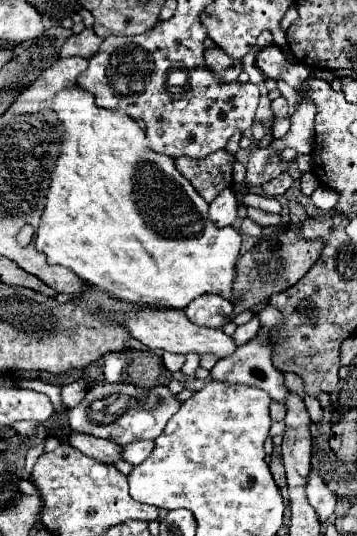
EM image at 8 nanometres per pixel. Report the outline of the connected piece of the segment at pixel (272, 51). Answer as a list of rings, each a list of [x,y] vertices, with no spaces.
[[[273,44],[273,46],[267,46],[267,48],[259,50],[259,54],[257,54],[257,66],[261,68],[261,72],[267,78],[279,80],[281,74],[289,68],[289,62],[287,62],[285,54]]]

